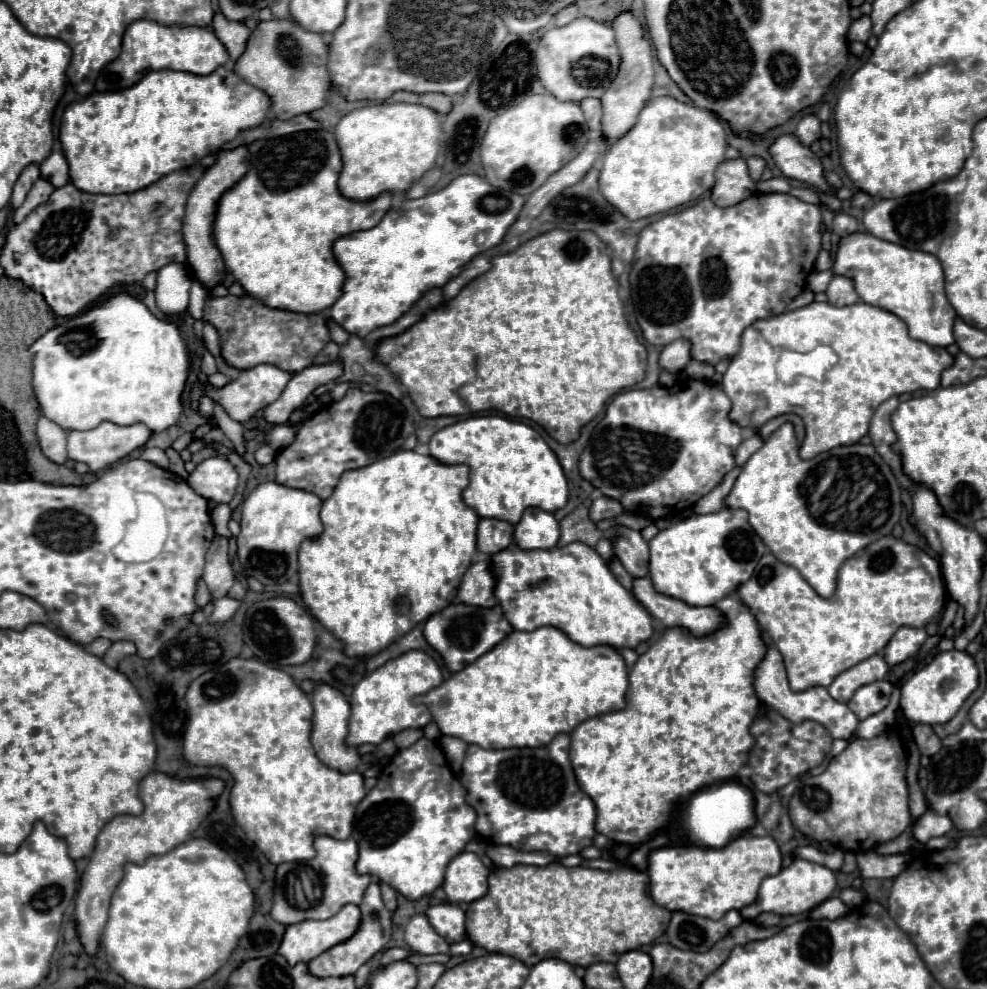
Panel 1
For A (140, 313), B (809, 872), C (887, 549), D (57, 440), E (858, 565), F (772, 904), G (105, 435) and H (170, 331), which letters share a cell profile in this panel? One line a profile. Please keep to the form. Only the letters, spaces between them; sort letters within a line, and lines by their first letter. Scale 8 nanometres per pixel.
A H
B F
C E
D
G

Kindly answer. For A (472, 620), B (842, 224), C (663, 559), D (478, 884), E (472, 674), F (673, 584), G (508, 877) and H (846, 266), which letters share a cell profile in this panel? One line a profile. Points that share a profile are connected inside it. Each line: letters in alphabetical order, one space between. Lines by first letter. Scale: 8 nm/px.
A
B
C F
D
E
G
H

